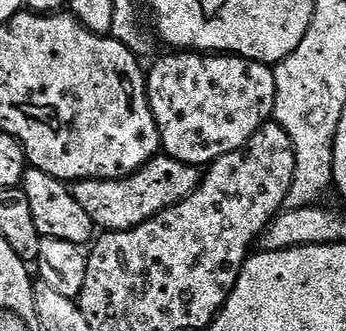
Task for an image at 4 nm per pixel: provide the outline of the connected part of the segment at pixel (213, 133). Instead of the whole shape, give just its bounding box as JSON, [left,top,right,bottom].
[146,51,276,166]

